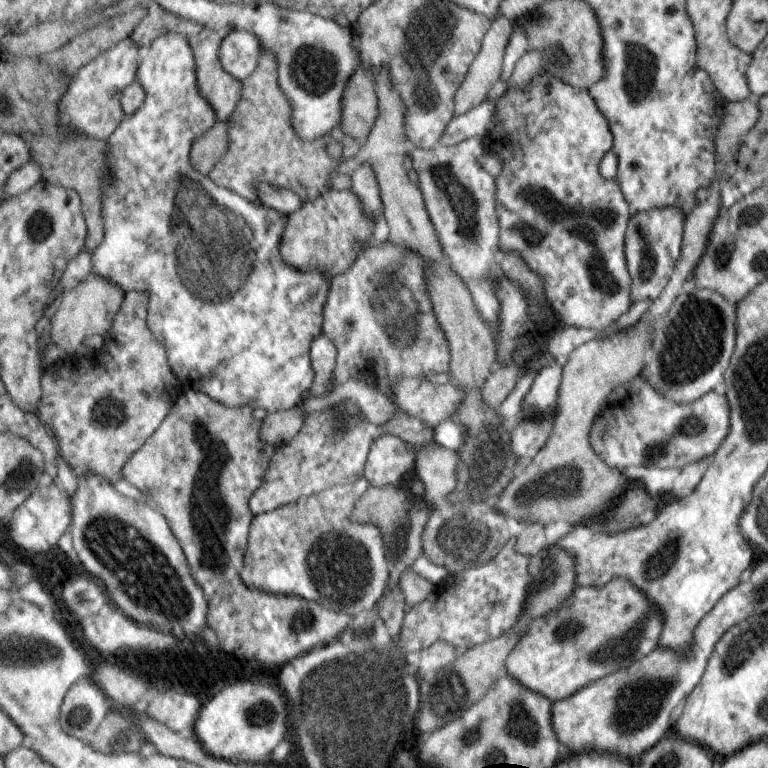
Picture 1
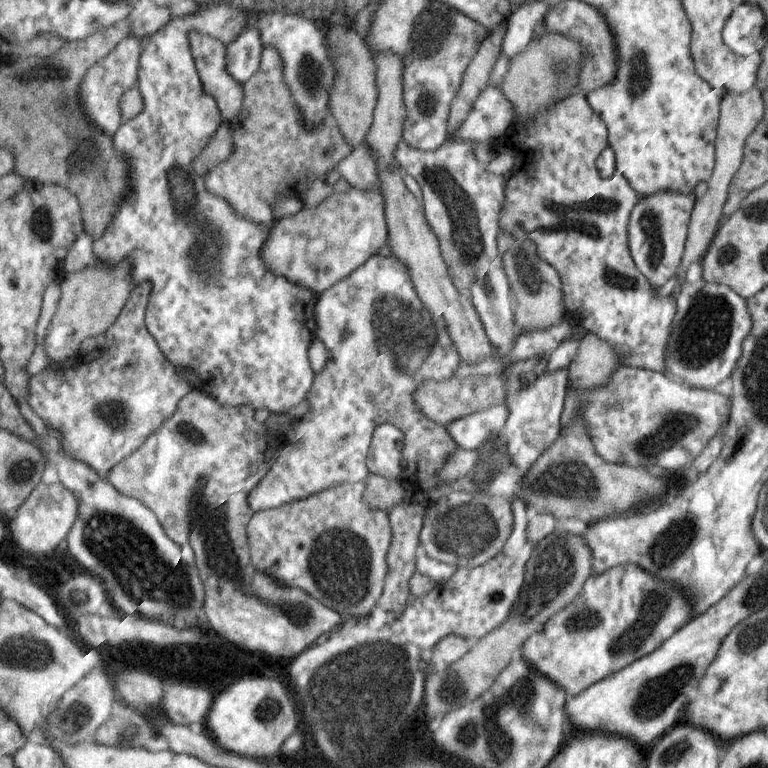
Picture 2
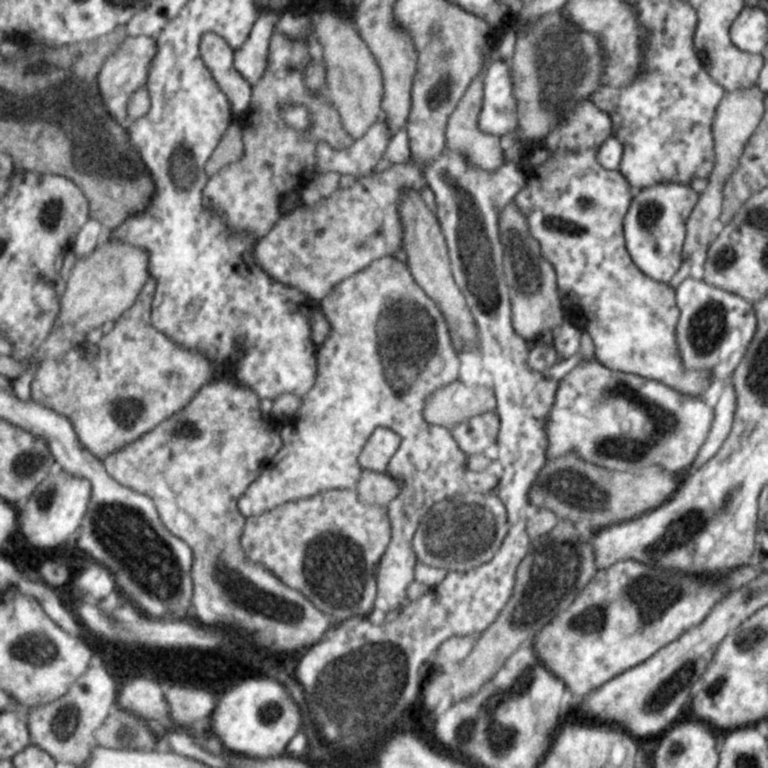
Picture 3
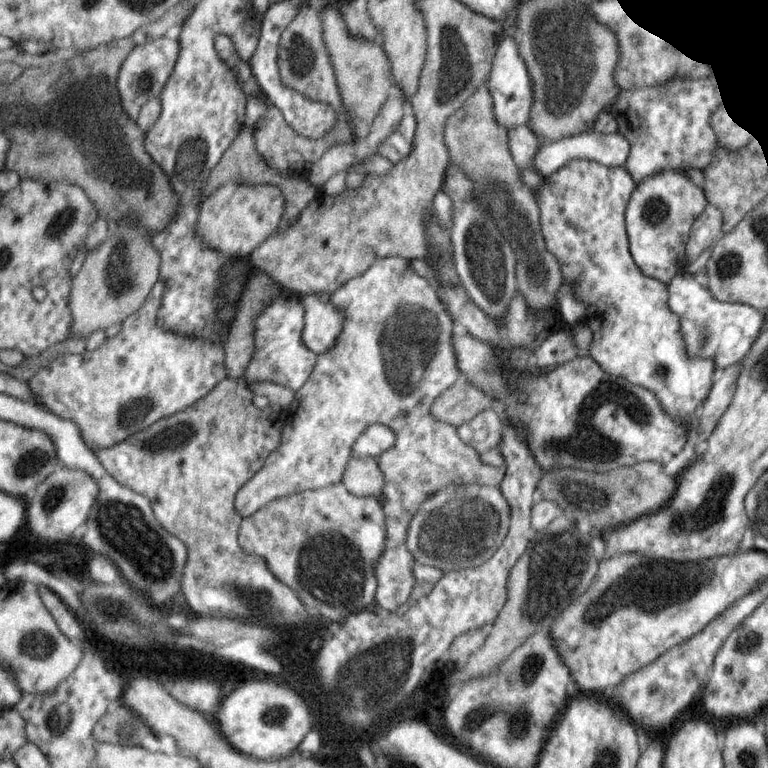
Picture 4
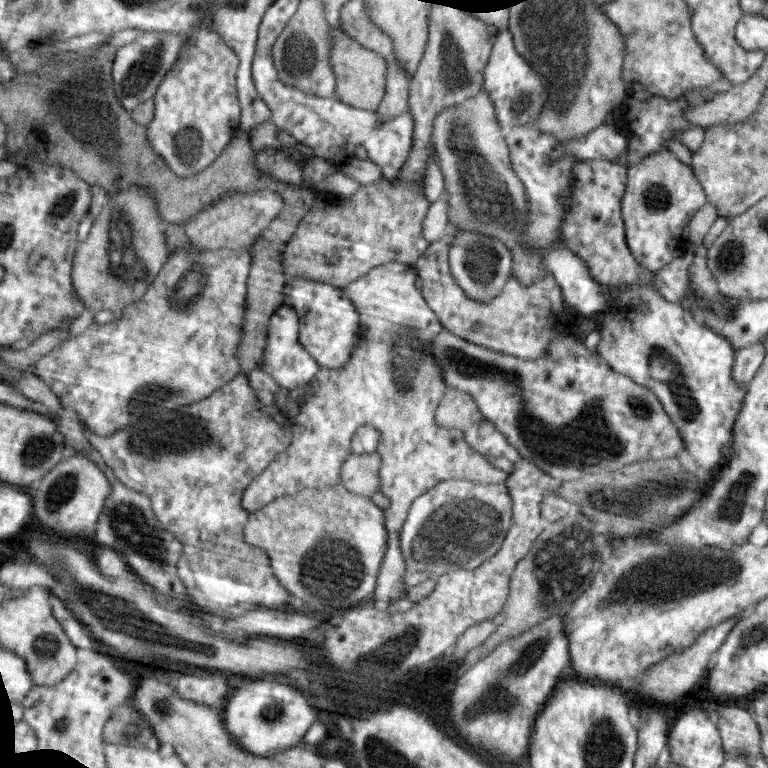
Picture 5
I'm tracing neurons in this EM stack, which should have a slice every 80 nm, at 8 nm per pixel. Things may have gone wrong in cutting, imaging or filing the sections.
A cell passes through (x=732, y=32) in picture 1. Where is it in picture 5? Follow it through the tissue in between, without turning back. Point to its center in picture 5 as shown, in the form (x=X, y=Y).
(x=754, y=33)

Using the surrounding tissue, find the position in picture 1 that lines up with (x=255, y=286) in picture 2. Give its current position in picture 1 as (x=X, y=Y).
(x=259, y=282)

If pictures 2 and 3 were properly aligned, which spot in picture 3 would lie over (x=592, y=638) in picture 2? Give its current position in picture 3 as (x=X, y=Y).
(x=588, y=642)

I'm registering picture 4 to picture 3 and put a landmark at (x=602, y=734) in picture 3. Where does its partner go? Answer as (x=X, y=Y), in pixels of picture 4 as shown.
(x=606, y=737)

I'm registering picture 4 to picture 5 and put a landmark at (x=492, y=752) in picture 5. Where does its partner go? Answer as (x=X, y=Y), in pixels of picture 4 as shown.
(x=497, y=753)

